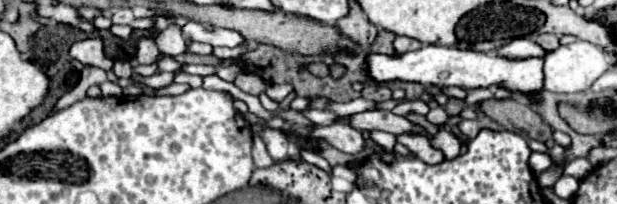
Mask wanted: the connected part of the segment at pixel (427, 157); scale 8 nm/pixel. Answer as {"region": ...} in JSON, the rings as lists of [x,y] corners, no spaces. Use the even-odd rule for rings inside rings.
{"region":[[[396,135],[396,139],[398,139],[398,143],[406,145],[424,163],[440,163],[440,161],[444,161],[444,155],[430,147],[430,139],[426,135]]]}

